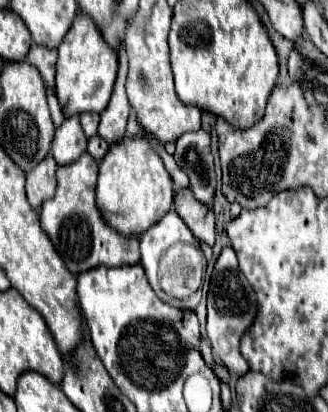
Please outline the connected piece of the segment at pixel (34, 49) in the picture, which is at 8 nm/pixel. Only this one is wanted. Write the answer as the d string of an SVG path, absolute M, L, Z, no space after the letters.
M33 44L25 62L33 64L43 80L53 88L55 86L55 62L57 62L57 50L55 48L47 48L47 46L39 46L39 44Z

